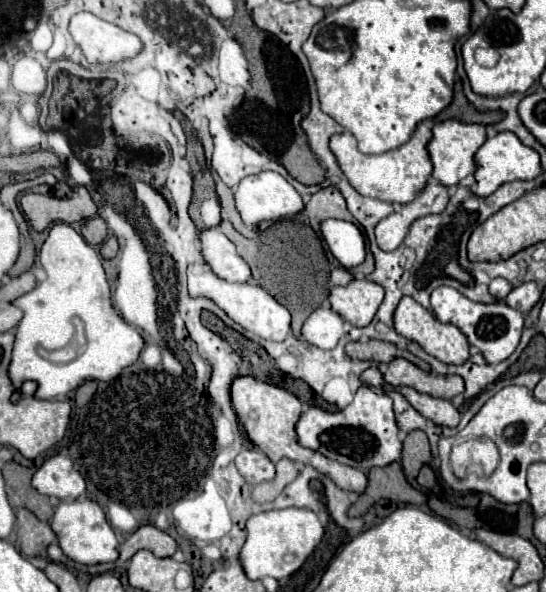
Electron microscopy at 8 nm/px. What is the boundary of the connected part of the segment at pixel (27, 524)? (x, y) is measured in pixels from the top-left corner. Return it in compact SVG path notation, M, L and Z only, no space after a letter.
M20 508L16 512L16 534L20 540L22 554L26 558L38 556L50 542L54 542L54 532L48 522L40 522L32 512L26 508Z

